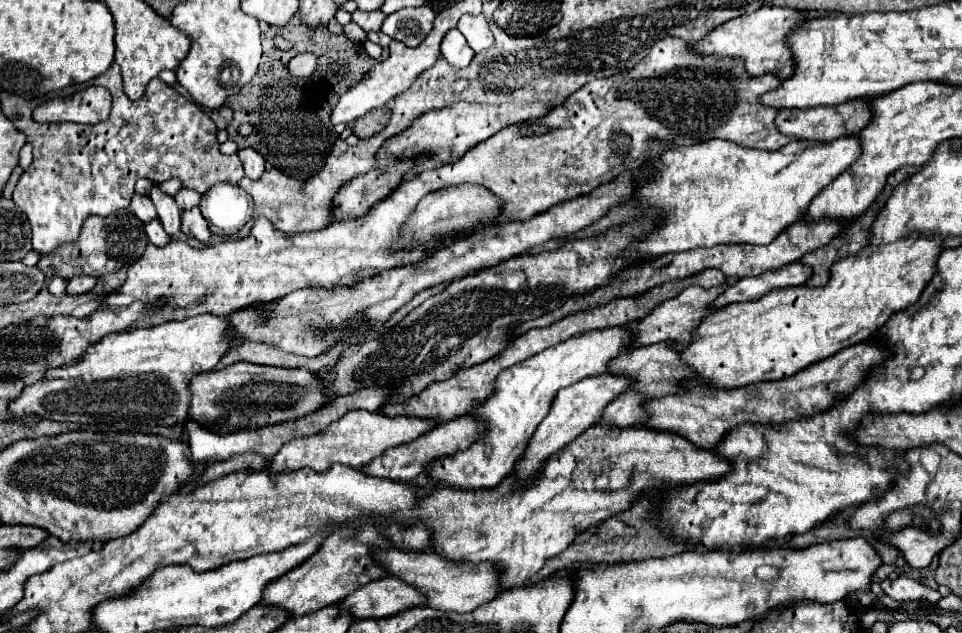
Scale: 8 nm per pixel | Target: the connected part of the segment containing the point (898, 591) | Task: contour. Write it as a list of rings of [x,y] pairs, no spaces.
[[[897,577],[895,581],[885,579],[881,581],[881,587],[885,591],[885,595],[893,597],[895,601],[929,601],[929,603],[937,603],[941,599],[939,591],[921,585],[915,579],[909,577]]]

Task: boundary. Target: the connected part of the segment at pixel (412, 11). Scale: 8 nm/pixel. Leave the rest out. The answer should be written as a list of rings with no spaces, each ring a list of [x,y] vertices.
[[[429,5],[407,7],[389,15],[383,21],[381,31],[387,33],[391,39],[397,39],[409,47],[415,47],[433,29],[433,19],[435,19],[435,13]]]

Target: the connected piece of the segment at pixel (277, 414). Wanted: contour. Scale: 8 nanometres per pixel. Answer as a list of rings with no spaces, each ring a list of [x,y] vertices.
[[[247,361],[233,363],[219,371],[195,375],[195,379],[191,379],[189,393],[193,397],[189,405],[189,417],[215,433],[259,429],[265,425],[299,419],[319,411],[333,397],[329,395],[325,379],[305,367],[285,369]]]

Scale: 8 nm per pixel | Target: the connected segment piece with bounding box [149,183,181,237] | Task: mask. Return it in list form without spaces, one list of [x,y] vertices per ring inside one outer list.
[[[159,183],[153,185],[149,197],[151,197],[151,201],[157,207],[159,219],[163,223],[167,235],[169,237],[177,237],[181,233],[181,211],[179,211],[179,205],[175,203],[175,199],[171,195],[163,193],[161,187],[159,187]]]

